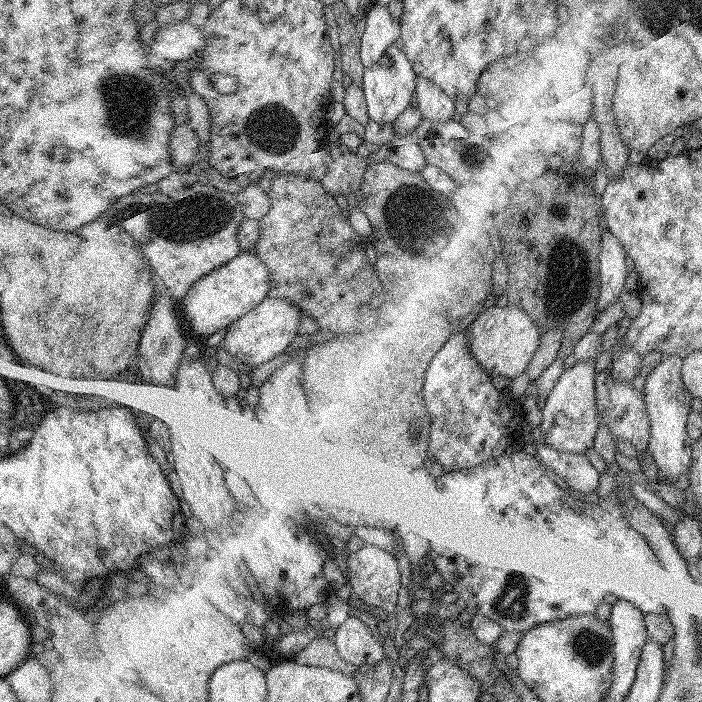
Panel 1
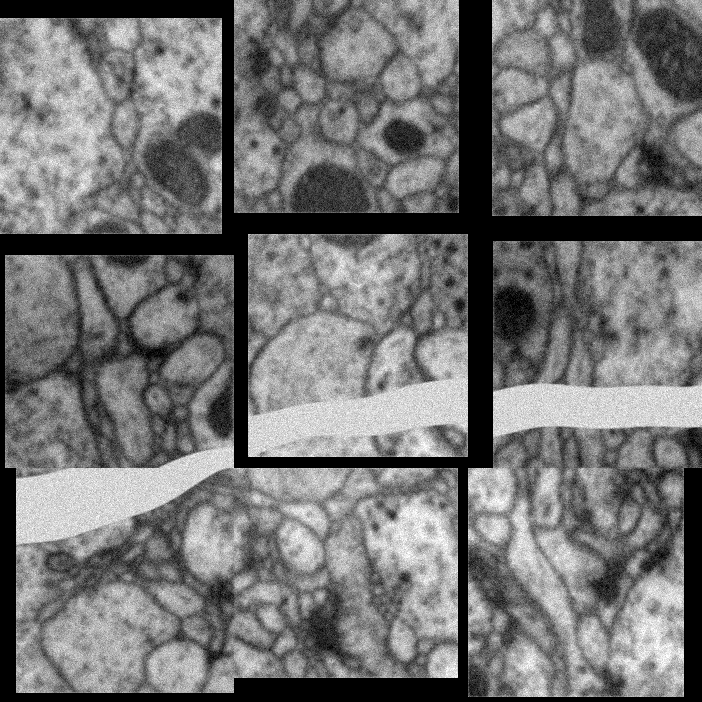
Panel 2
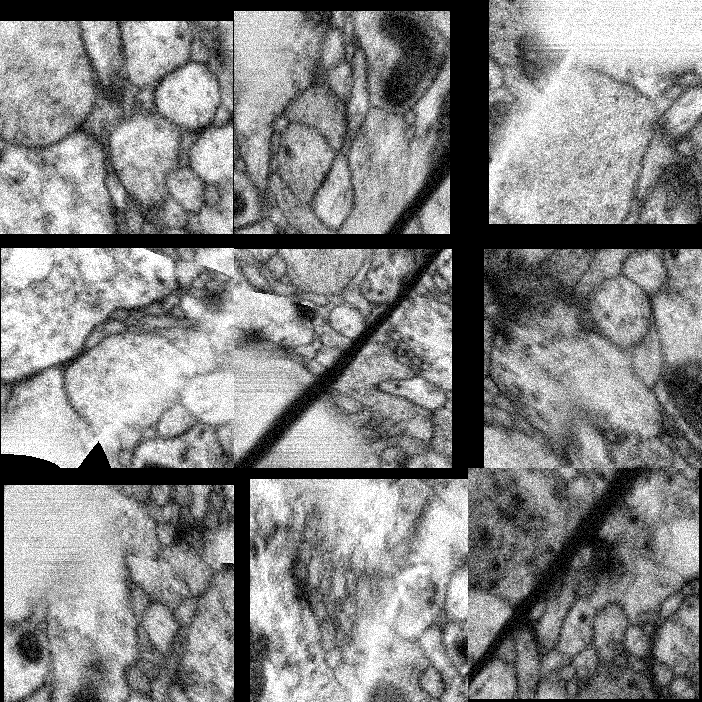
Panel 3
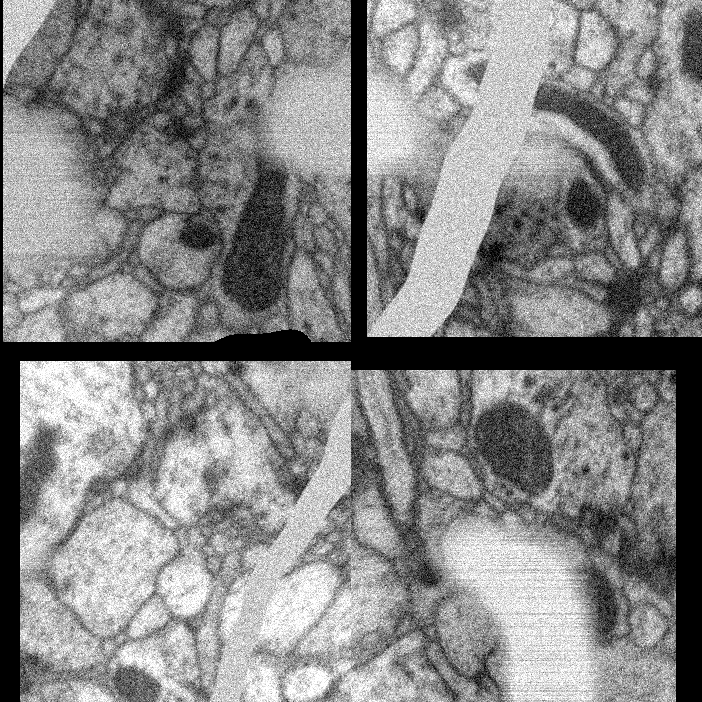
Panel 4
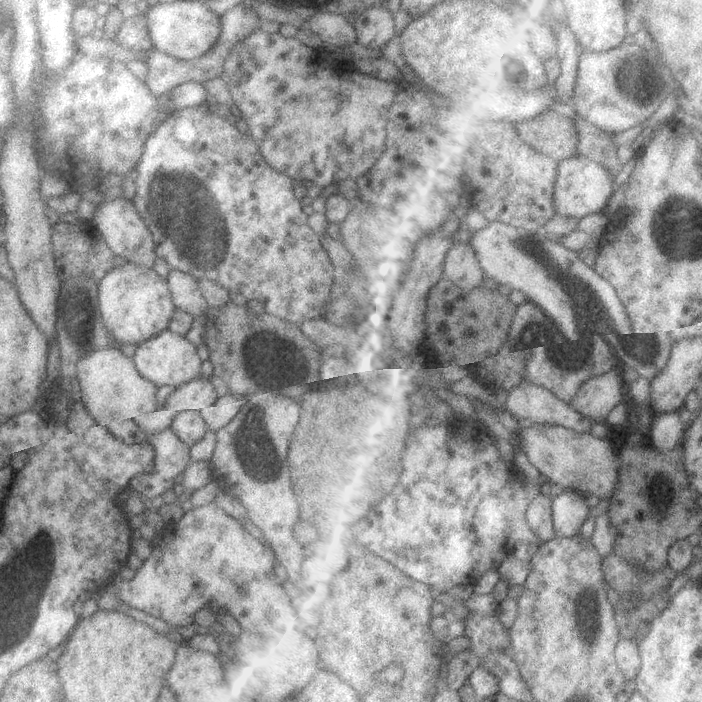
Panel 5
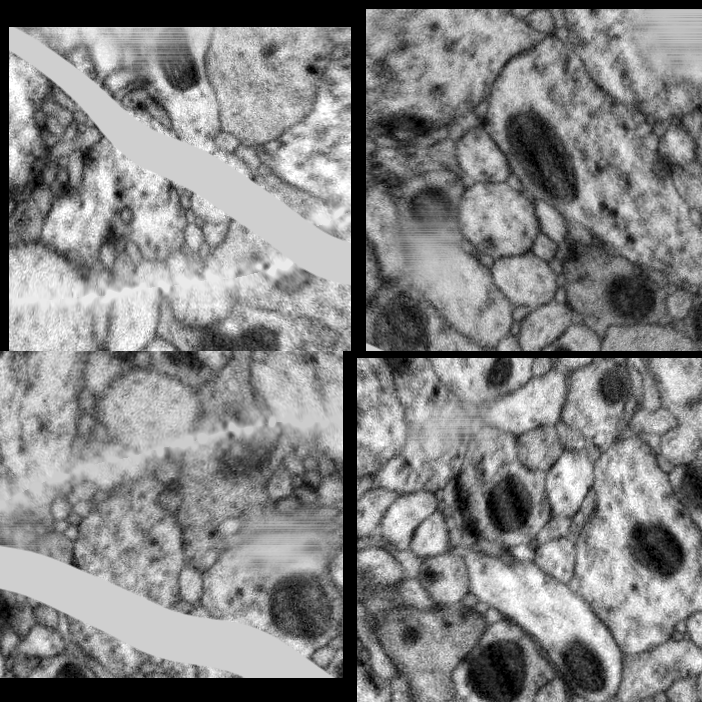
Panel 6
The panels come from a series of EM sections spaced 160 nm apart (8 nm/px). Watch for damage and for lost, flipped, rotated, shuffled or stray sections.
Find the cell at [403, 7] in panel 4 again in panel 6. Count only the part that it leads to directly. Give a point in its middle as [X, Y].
[409, 511]

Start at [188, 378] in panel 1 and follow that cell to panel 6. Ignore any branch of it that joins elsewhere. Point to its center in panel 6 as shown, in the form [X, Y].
[462, 291]

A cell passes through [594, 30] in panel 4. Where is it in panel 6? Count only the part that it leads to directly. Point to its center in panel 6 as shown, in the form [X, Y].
[566, 483]

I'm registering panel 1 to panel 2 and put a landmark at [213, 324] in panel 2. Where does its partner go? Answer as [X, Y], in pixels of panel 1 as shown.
[281, 295]

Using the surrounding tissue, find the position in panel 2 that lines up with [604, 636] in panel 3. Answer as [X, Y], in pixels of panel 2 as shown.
[631, 441]

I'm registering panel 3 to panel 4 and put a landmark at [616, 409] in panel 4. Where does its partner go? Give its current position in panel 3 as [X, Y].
[337, 661]

